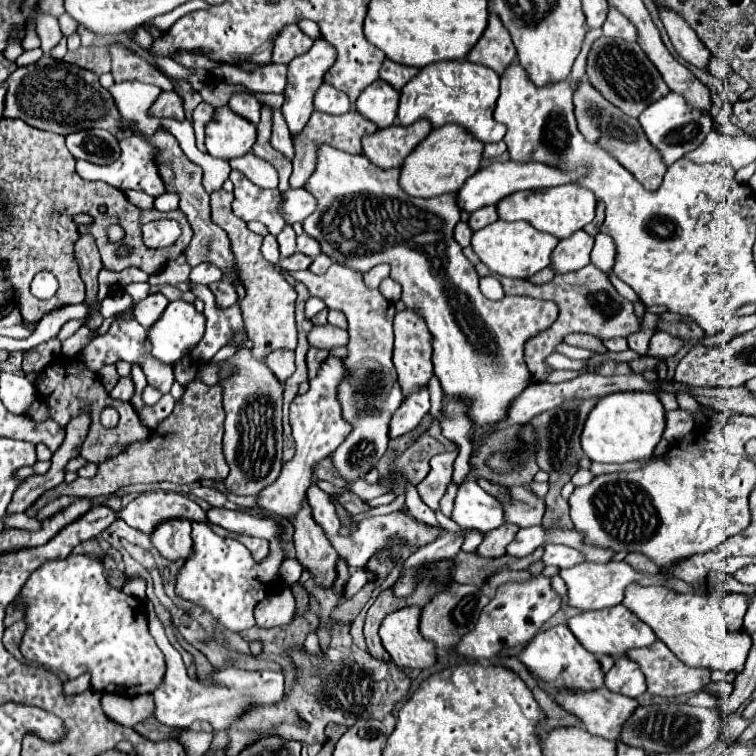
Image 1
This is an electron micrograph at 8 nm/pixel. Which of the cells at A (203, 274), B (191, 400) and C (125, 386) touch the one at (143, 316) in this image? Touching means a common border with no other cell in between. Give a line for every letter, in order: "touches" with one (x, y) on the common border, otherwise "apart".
A: apart
B: apart
C: apart

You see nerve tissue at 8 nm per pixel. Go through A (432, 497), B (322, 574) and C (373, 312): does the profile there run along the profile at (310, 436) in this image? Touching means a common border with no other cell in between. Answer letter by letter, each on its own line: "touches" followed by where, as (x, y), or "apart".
A: apart
B: touches (298, 511)
C: touches (341, 407)

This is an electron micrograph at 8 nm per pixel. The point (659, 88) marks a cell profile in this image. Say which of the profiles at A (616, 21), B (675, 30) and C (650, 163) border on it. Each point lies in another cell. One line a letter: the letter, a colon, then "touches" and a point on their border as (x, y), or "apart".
A: touches (618, 38)
B: apart
C: touches (609, 100)

